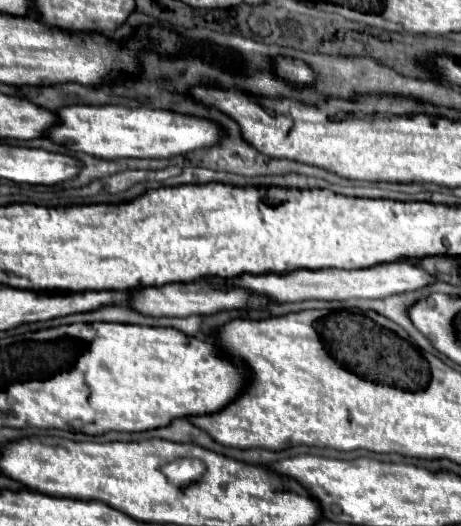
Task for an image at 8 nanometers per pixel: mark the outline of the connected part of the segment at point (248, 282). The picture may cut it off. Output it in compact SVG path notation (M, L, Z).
M393 262L379 264L363 270L295 270L283 276L279 274L261 274L261 276L241 276L229 280L237 286L247 288L249 292L259 292L271 296L273 302L299 302L299 300L347 300L347 298L387 298L393 294L405 294L413 290L427 288L435 284L433 274L425 272L411 262Z

